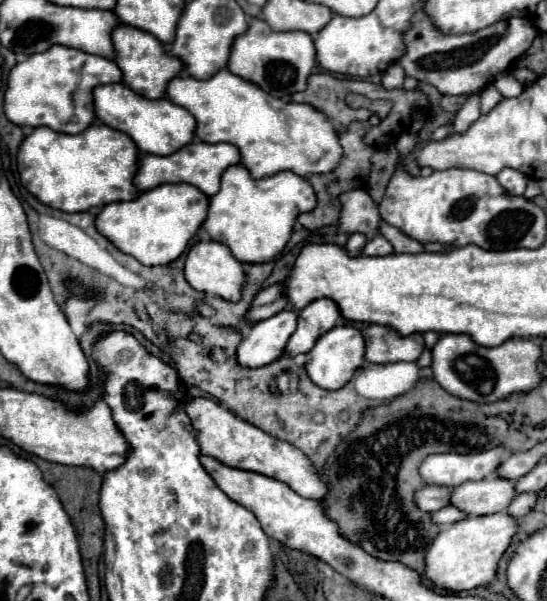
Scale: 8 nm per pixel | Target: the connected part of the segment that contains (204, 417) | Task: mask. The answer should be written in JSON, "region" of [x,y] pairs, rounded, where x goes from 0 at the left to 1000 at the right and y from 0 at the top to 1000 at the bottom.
{"region":[[[373,661],[344,664],[336,671],[336,684],[344,687],[351,700],[351,714],[358,717],[358,734],[369,747],[369,757],[384,757],[417,777],[468,784],[468,787],[501,794],[508,800],[519,800],[523,807],[530,807],[534,817],[563,830],[589,830],[596,824],[596,807],[585,800],[581,787],[570,784],[574,777],[567,764],[548,747],[534,744],[530,737],[483,720],[461,704],[431,694],[413,677],[402,677],[388,664],[373,664]]]}

